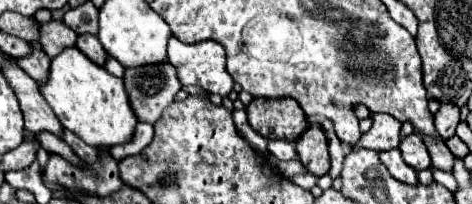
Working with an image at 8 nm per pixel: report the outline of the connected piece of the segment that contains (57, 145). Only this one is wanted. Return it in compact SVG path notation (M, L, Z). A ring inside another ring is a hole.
M38 133L38 139L40 139L42 147L44 147L48 153L58 153L58 155L62 155L62 157L68 157L68 161L70 161L72 157L76 157L76 153L74 153L62 139L58 139L58 137L52 137L52 135L48 135L48 133Z

